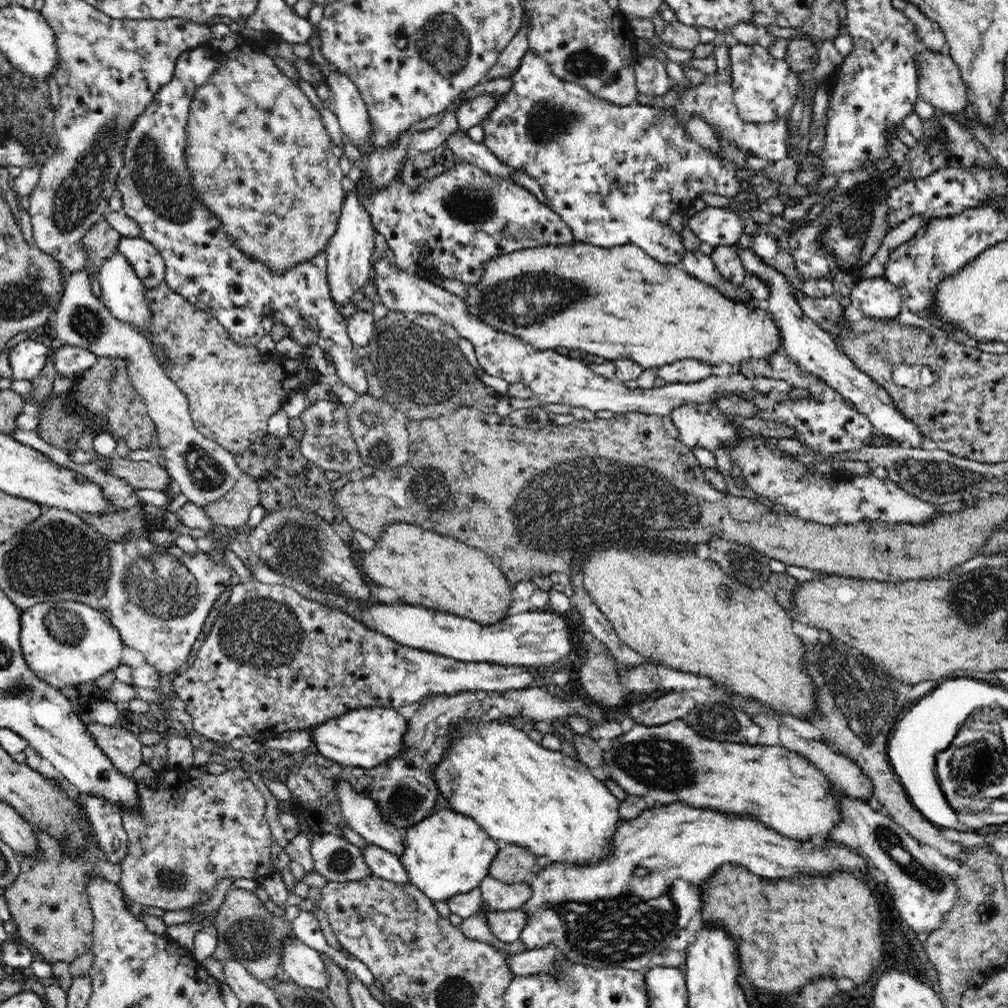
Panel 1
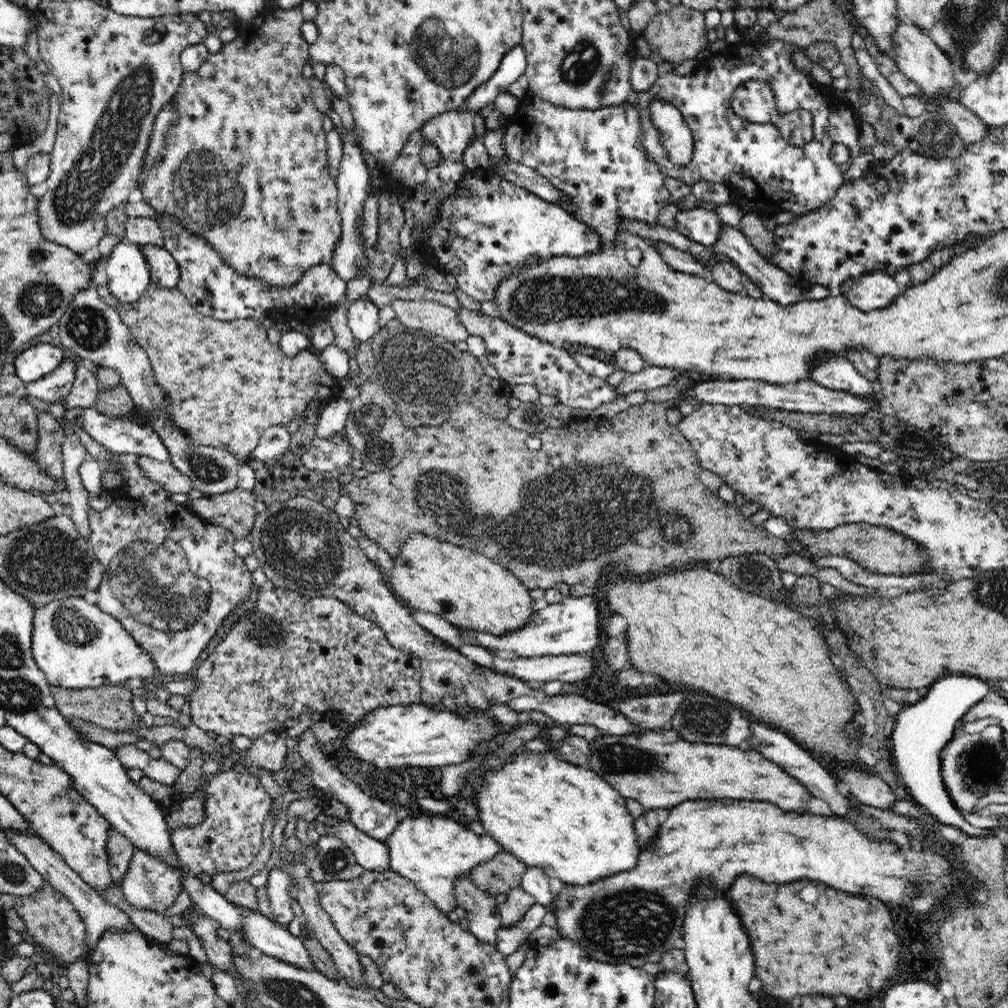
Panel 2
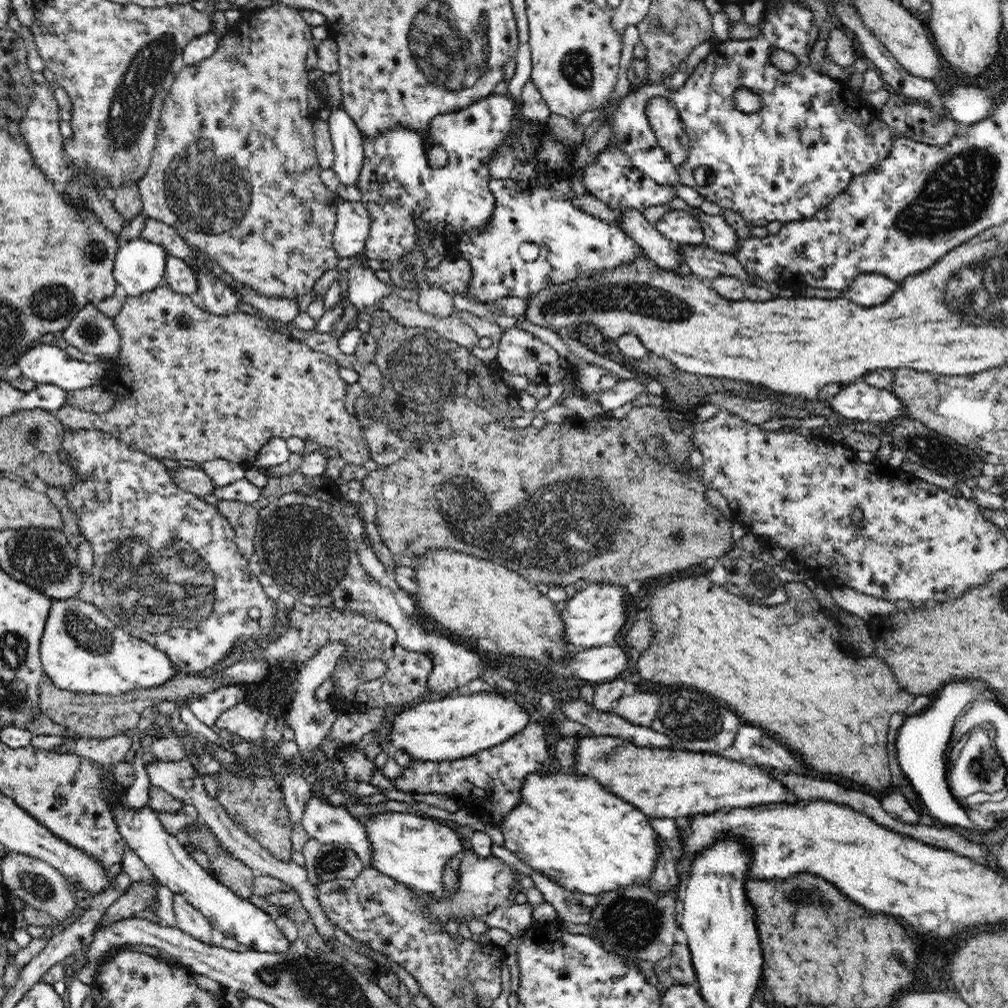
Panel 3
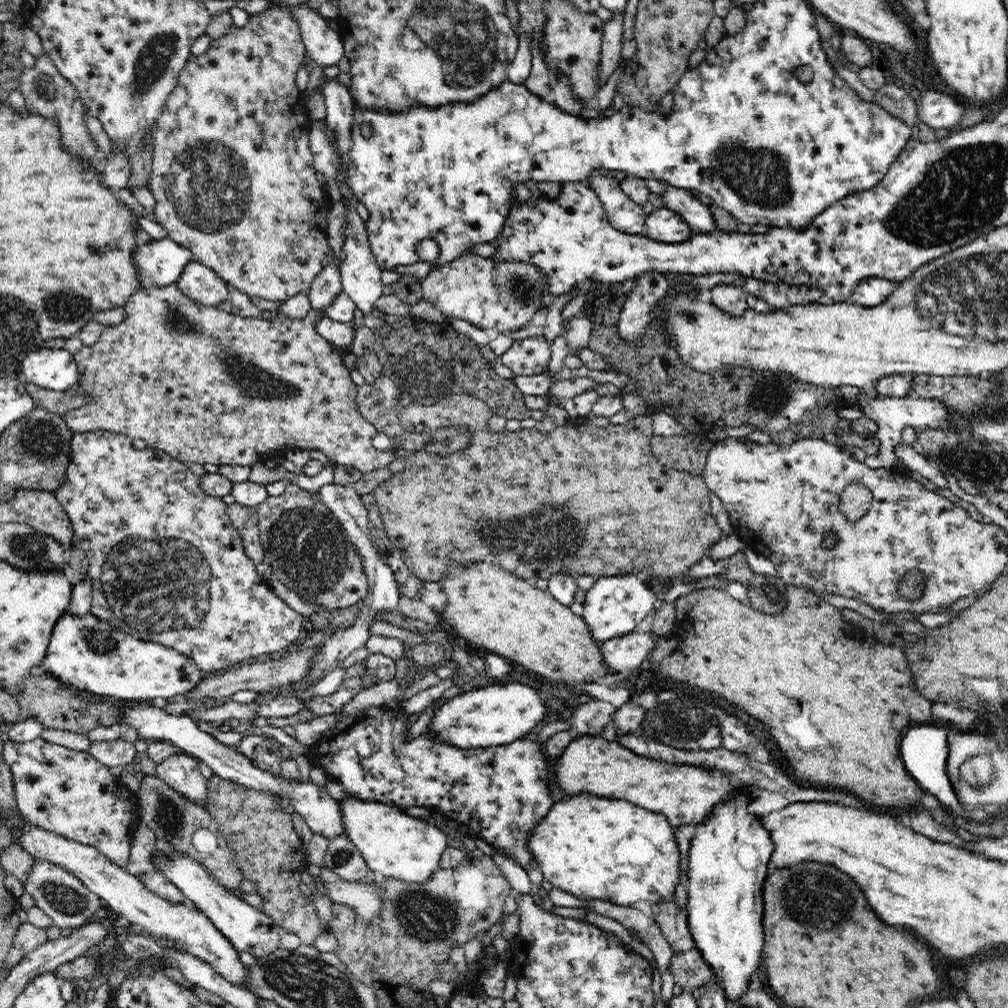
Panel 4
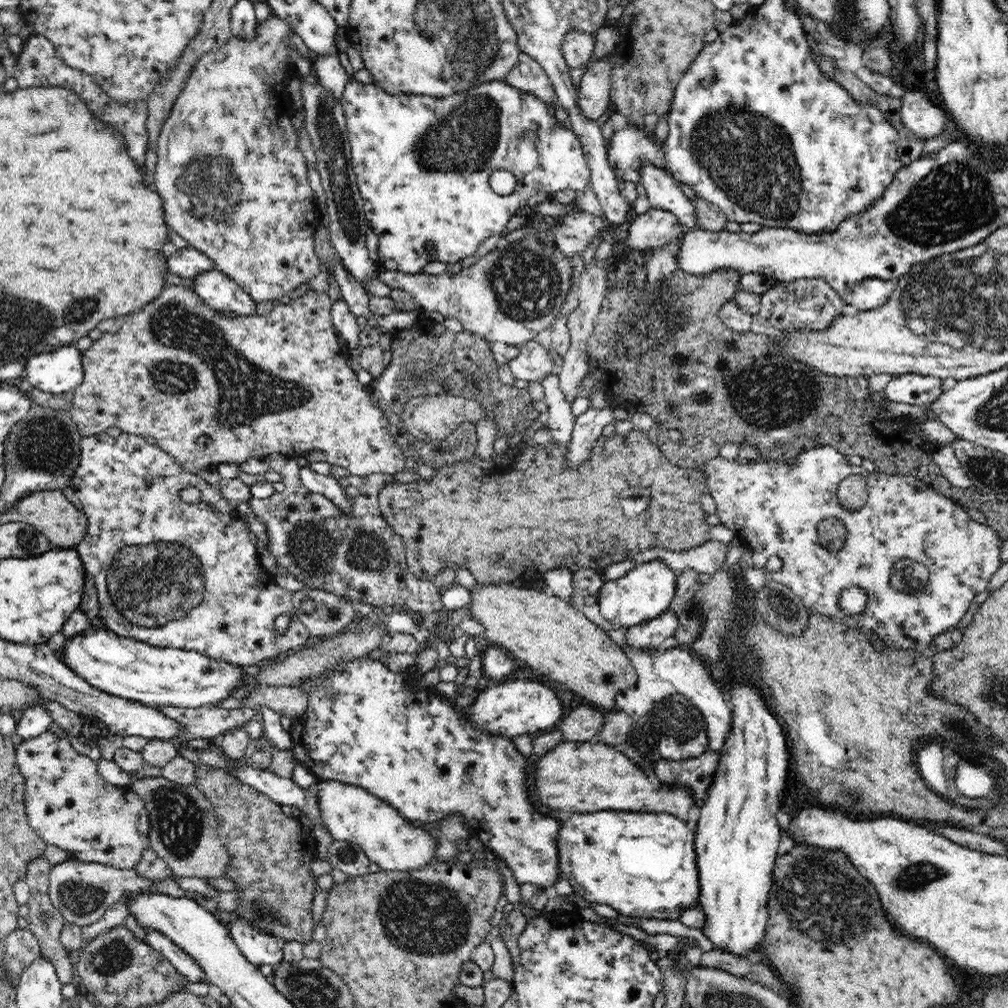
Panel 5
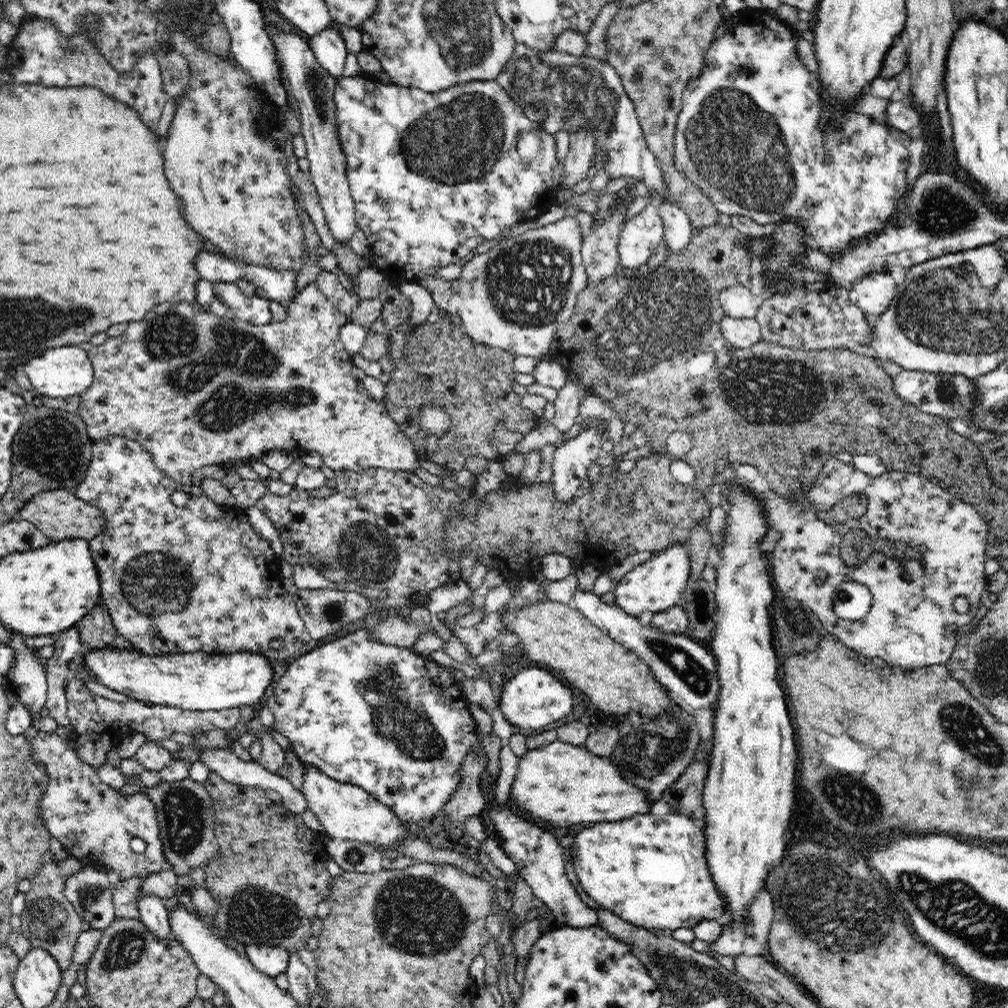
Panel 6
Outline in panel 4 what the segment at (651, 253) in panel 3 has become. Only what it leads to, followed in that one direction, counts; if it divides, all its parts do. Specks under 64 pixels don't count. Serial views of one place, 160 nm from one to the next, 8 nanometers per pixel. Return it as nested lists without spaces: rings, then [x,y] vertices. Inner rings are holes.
[[[604,169],[591,173],[591,187],[607,212],[609,222],[620,232],[644,235],[646,213],[620,188],[620,177]]]

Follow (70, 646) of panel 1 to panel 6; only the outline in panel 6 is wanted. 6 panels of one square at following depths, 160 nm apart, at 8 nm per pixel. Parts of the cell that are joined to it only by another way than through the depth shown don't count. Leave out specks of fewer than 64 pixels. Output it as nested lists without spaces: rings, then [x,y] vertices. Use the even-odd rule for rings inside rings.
[[[85,649],[84,662],[91,674],[110,690],[130,696],[150,705],[178,707],[192,711],[219,711],[227,708],[240,708],[245,710],[250,705],[262,703],[262,697],[268,684],[272,682],[272,666],[268,658],[260,653],[236,652],[226,654],[206,655],[205,652],[190,652],[180,655],[148,655],[143,651],[93,651]]]

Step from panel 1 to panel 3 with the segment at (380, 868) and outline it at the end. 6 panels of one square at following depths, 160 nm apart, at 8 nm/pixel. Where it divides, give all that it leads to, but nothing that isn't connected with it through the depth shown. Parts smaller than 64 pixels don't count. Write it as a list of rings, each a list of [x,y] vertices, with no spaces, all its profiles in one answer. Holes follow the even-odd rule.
[[[313,795],[305,804],[302,820],[308,834],[322,844],[340,843],[349,846],[365,864],[365,868],[372,867],[364,823],[350,815],[344,806],[331,805],[322,796]]]

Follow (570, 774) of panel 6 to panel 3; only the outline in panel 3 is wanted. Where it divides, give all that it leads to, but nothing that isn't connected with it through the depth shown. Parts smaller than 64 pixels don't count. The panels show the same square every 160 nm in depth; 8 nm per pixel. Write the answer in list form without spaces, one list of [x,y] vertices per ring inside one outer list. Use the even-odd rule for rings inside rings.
[[[586,736],[577,739],[576,752],[573,753],[573,758],[574,761],[576,761],[576,772],[578,772],[578,774],[584,774],[584,776],[596,779],[596,782],[598,782],[602,788],[610,791],[613,795],[620,797],[622,800],[633,804],[636,808],[639,808],[644,812],[644,814],[647,814],[652,818],[678,818],[678,816],[691,818],[691,816],[696,815],[712,815],[715,814],[716,811],[732,809],[734,807],[740,808],[740,806],[760,806],[760,804],[785,803],[786,794],[788,794],[788,789],[786,789],[782,785],[782,782],[772,775],[772,771],[764,765],[757,765],[756,763],[752,764],[752,760],[748,762],[747,760],[739,761],[728,759],[722,756],[722,754],[717,753],[680,750],[680,746],[678,746],[678,750],[666,750],[666,748],[640,748],[620,737]]]

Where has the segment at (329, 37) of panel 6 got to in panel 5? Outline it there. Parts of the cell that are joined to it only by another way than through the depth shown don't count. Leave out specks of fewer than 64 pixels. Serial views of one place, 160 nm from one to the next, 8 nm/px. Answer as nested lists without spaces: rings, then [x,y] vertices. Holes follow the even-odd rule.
[[[339,52],[321,54],[314,56],[312,67],[316,71],[319,83],[336,97],[336,101],[341,101],[344,90],[350,80],[344,68],[342,68],[338,56]]]

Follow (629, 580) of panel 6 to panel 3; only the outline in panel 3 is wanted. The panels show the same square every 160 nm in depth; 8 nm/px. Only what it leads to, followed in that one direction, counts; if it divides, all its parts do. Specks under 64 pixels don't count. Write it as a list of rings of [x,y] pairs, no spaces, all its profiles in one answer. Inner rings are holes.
[[[607,582],[590,583],[586,590],[578,591],[572,598],[563,602],[566,610],[559,613],[563,616],[563,624],[568,645],[582,649],[604,647],[614,644],[620,634],[620,628],[626,620],[626,602],[628,592],[624,586],[604,586]]]

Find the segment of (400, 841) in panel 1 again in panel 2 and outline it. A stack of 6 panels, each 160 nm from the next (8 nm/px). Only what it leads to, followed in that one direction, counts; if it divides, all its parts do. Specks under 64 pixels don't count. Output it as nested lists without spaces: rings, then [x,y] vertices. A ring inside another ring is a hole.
[[[305,730],[297,737],[297,745],[295,746],[295,750],[300,753],[305,764],[312,770],[314,788],[322,789],[325,793],[330,794],[336,798],[336,800],[345,804],[348,809],[348,814],[350,814],[349,821],[354,824],[360,832],[384,843],[388,840],[388,836],[394,832],[394,828],[396,828],[398,824],[395,807],[389,802],[372,795],[364,789],[362,785],[359,785],[357,781],[348,779],[347,775],[342,774],[339,769],[332,766],[330,762],[326,761],[320,749],[318,749],[318,745],[316,745],[318,743],[319,742],[311,733],[311,730]]]

